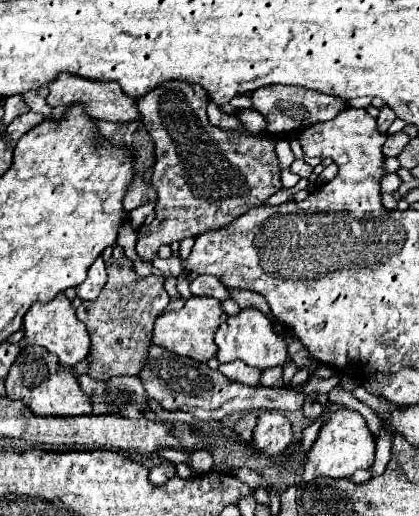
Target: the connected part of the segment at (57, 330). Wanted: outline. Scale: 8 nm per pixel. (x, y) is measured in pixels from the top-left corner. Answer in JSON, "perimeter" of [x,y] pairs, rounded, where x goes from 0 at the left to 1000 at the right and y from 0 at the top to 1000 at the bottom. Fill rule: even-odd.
{"perimeter":[[[141,568],[117,587],[79,587],[69,595],[69,607],[55,614],[55,638],[60,638],[60,669],[98,669],[117,684],[141,692],[146,707],[179,707],[212,684],[212,645],[203,630],[184,618],[179,599],[169,595],[165,579]]]}

